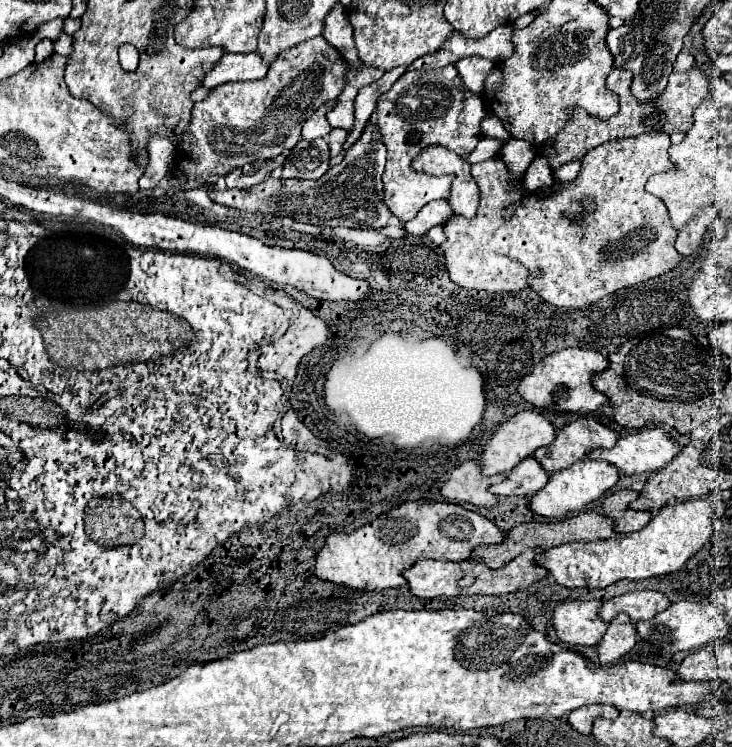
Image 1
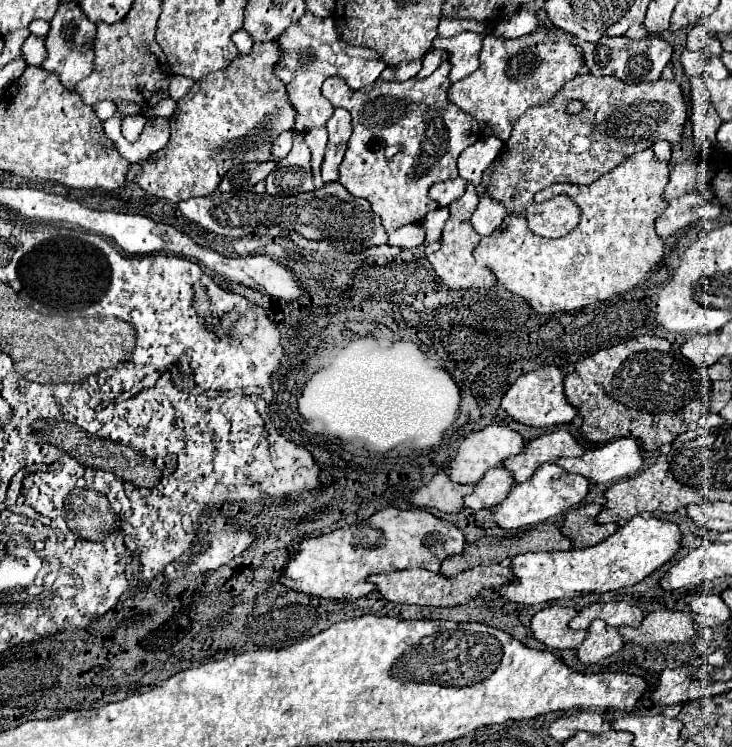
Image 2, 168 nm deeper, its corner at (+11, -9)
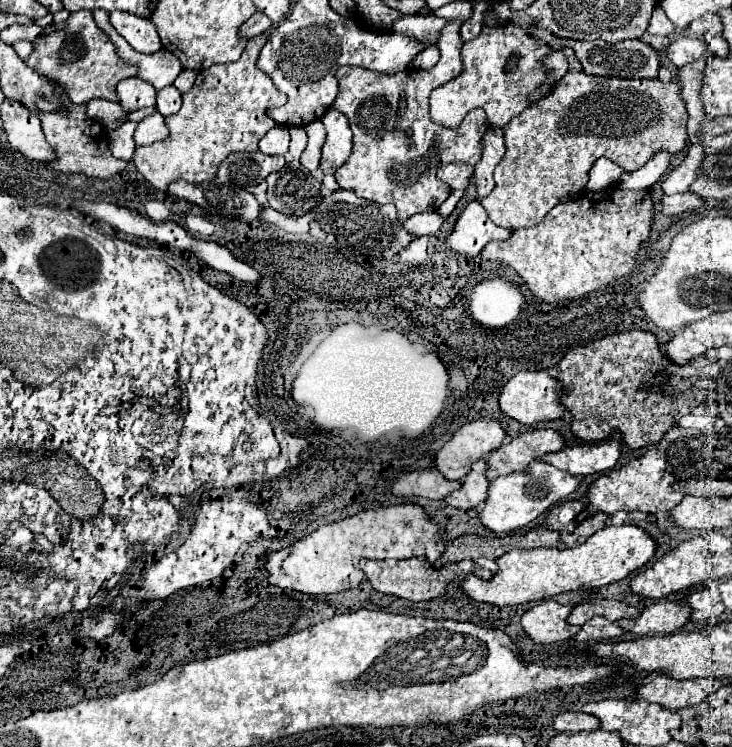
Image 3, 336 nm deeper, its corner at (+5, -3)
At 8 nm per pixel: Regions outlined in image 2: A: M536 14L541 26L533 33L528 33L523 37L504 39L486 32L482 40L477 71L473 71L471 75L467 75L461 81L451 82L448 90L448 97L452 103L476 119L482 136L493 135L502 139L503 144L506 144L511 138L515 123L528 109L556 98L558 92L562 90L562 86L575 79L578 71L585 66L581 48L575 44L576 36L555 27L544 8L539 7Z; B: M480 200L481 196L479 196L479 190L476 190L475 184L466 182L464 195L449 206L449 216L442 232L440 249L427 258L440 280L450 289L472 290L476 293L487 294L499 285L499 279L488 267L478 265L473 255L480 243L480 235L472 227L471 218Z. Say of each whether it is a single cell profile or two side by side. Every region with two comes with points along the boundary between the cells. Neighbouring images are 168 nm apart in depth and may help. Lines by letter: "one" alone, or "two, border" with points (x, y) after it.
A: one
B: one

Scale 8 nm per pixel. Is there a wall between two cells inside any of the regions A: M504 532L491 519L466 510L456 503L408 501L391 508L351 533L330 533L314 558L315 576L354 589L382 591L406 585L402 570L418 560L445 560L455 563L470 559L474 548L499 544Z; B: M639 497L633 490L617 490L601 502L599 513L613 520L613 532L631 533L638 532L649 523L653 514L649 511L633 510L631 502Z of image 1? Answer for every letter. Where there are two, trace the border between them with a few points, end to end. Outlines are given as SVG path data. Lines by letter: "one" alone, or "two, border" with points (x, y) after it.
A: one
B: one

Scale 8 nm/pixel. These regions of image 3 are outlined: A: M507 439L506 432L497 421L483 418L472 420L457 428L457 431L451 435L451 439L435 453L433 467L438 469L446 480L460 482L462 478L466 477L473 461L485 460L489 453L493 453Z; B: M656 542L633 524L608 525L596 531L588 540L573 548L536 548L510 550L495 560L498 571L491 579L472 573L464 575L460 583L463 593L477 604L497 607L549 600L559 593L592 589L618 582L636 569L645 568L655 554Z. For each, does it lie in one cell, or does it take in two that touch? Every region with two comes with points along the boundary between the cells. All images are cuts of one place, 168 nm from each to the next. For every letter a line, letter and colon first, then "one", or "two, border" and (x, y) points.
A: one
B: one

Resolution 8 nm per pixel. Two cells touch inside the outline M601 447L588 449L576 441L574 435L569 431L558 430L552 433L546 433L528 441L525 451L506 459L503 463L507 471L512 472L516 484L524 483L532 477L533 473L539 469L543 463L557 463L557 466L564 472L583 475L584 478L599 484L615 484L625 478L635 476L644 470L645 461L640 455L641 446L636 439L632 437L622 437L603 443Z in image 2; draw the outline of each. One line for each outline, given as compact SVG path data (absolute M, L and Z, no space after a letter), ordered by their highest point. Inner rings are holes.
M558 430L528 441L525 451L506 459L503 466L512 472L519 484L528 481L543 463L555 463L560 457L580 457L586 451L587 448L576 441L572 433Z
M622 437L603 444L580 457L560 457L557 466L599 484L615 484L644 470L645 461L636 439Z

